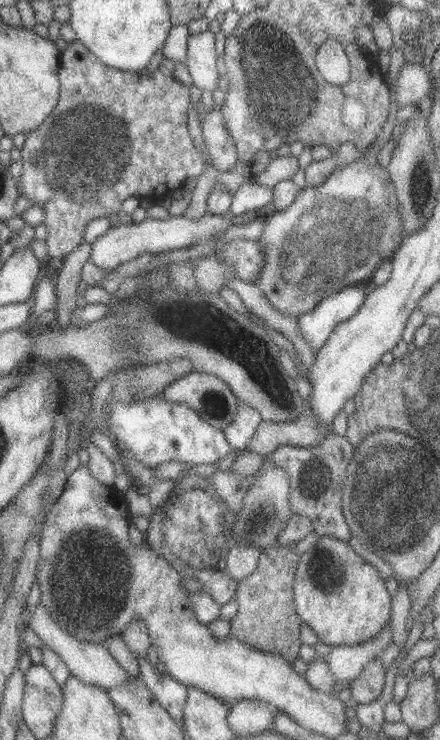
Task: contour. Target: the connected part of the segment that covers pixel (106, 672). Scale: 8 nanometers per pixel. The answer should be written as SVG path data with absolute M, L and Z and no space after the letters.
M40 602L31 610L26 609L24 618L25 628L34 632L41 644L53 651L63 661L69 675L85 684L92 684L105 690L127 681L127 673L115 662L115 658L109 654L108 650L105 650L105 646L99 643L85 642L67 634L59 627L55 619L51 619L49 611Z

